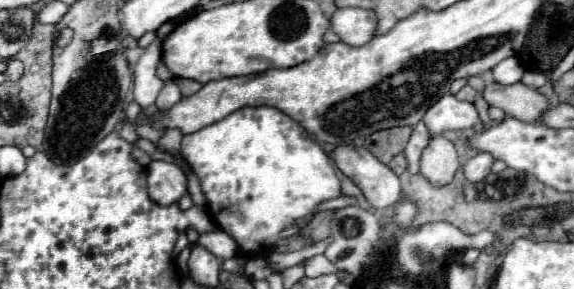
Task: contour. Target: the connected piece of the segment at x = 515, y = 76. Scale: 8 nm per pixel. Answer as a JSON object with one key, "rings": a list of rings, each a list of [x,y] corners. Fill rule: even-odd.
{"rings":[[[507,58],[503,62],[499,62],[493,70],[491,70],[491,76],[495,82],[499,84],[515,84],[521,80],[523,76],[523,70],[517,62],[517,58]]]}

